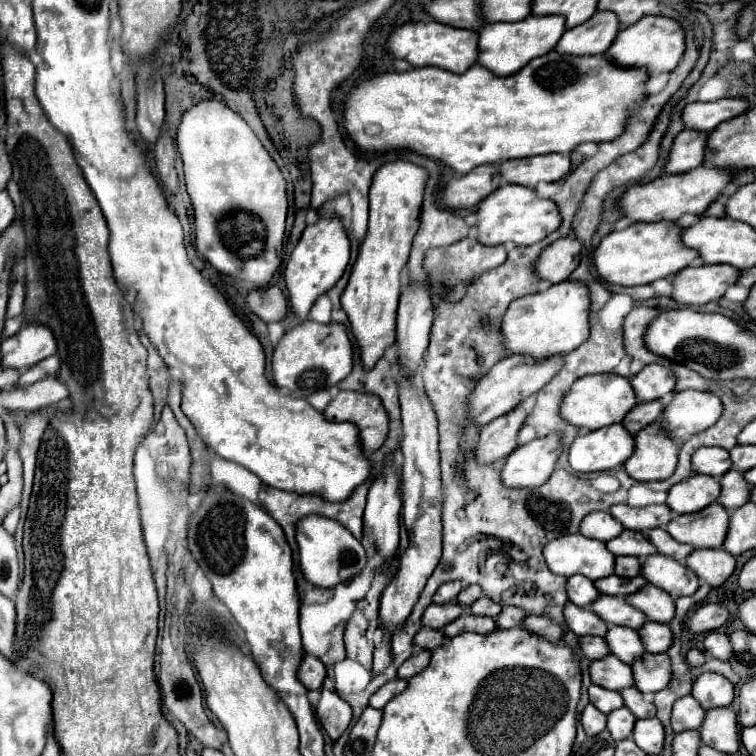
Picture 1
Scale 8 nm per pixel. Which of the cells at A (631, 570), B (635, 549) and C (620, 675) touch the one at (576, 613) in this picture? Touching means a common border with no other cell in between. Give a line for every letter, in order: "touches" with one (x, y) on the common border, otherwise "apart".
A: apart
B: apart
C: apart

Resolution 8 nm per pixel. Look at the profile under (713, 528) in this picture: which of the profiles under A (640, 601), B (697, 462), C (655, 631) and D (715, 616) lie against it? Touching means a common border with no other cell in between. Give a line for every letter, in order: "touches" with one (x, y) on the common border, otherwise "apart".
A: apart
B: apart
C: apart
D: apart

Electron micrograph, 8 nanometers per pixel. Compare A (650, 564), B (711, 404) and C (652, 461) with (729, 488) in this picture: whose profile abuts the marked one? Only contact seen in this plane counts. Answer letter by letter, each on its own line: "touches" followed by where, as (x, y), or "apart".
A: apart
B: apart
C: apart

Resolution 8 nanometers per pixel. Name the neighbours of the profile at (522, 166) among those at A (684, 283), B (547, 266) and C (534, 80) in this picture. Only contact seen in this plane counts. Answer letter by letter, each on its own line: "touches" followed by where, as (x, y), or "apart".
A: apart
B: apart
C: touches (533, 156)

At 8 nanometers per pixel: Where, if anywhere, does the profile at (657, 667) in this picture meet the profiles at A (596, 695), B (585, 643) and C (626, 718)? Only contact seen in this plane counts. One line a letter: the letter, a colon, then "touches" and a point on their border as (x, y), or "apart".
A: apart
B: apart
C: apart

